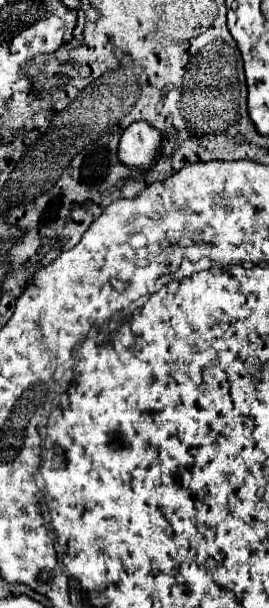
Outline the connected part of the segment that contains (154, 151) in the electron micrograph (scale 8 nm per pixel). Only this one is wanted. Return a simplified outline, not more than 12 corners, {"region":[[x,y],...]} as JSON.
{"region":[[146,121],[120,137],[118,161],[150,171],[164,137]]}

